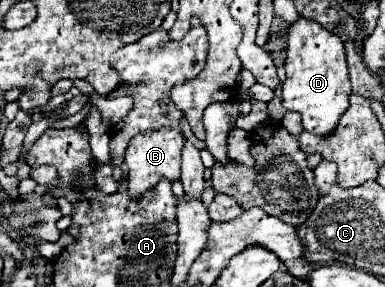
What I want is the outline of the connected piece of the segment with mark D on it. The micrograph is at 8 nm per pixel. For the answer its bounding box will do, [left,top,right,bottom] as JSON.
[282,17,352,135]

